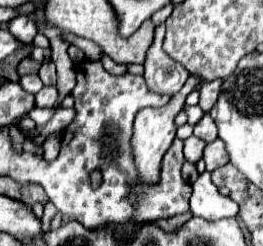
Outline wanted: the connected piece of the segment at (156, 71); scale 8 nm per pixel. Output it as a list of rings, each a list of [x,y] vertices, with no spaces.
[[[161,25],[155,31],[155,39],[153,45],[147,51],[147,59],[145,59],[145,81],[147,87],[155,93],[165,93],[165,95],[177,95],[181,91],[181,87],[185,85],[189,73],[183,65],[179,65],[177,61],[173,61],[161,47],[163,43],[163,35],[165,35],[165,25]]]

